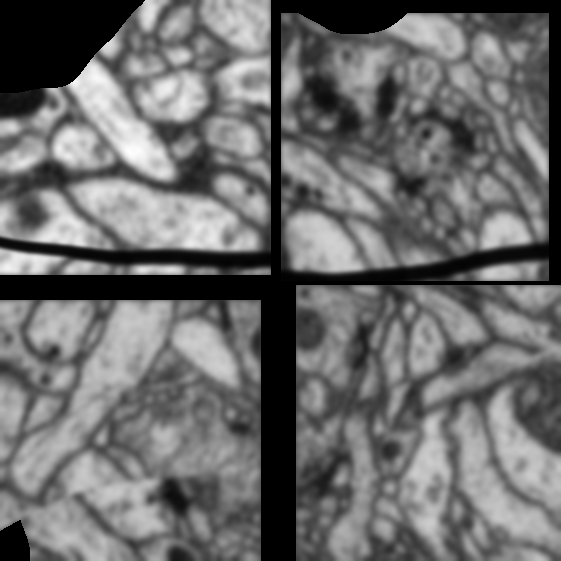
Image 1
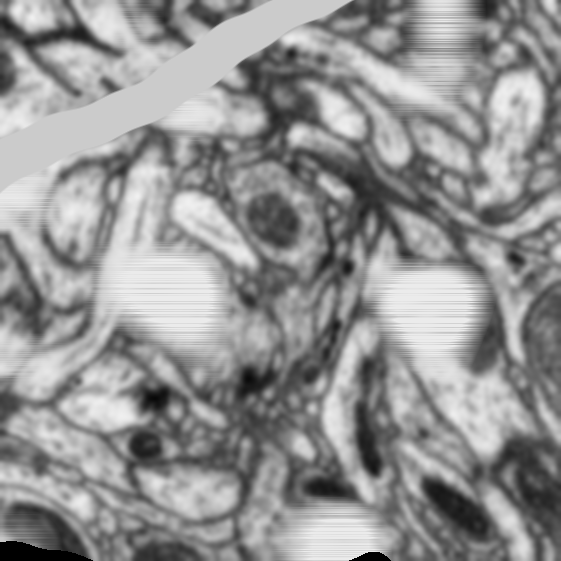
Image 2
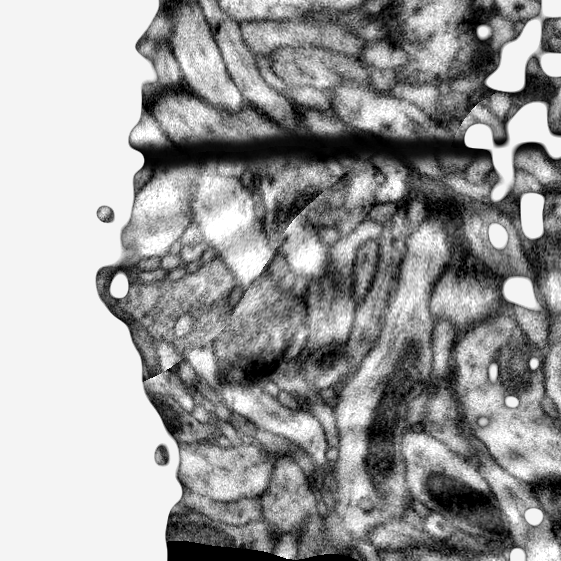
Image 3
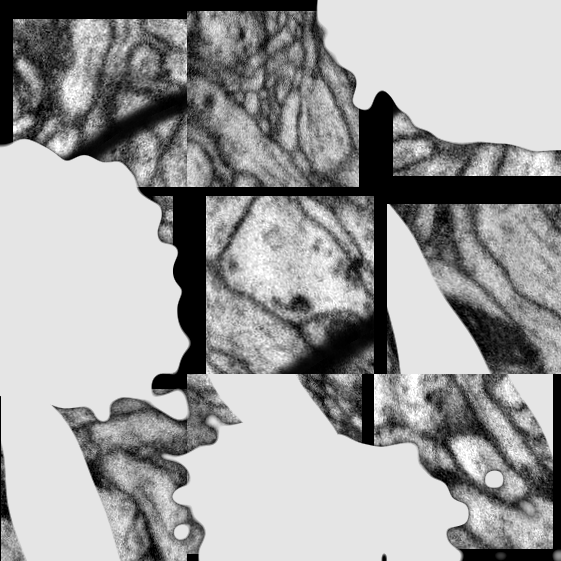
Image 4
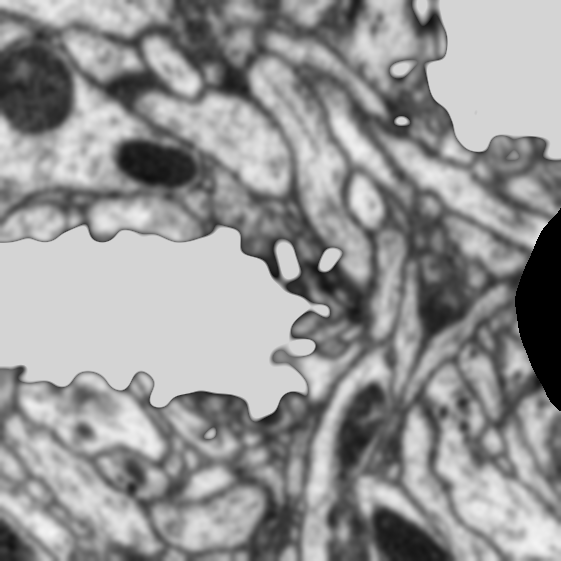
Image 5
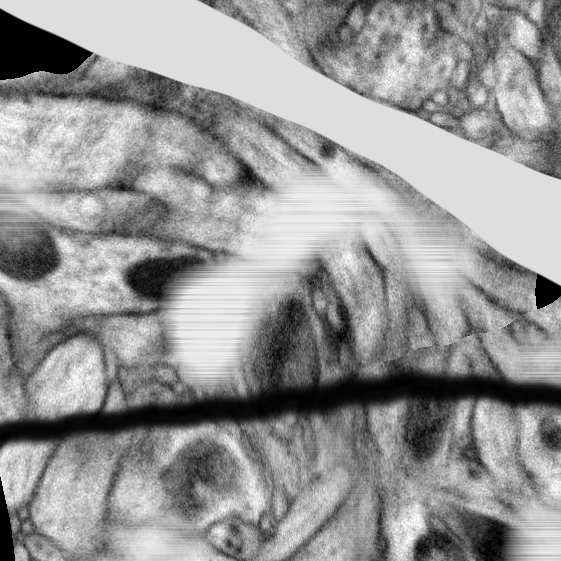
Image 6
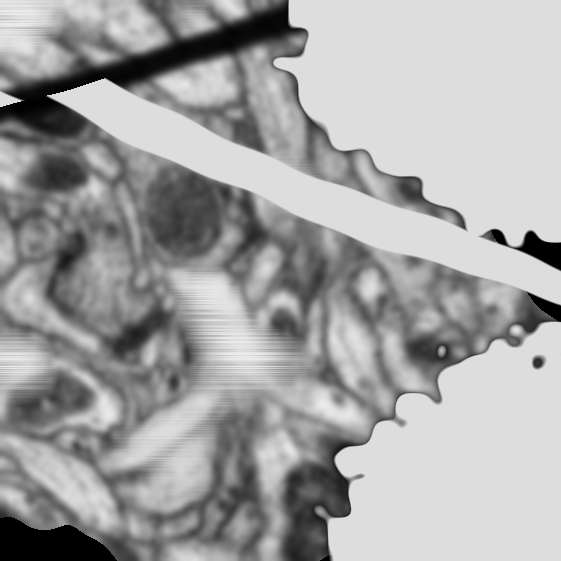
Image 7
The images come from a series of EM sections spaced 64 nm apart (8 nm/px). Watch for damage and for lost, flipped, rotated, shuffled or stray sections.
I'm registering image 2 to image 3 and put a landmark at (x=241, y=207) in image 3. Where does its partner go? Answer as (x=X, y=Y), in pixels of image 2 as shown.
(x=208, y=209)

